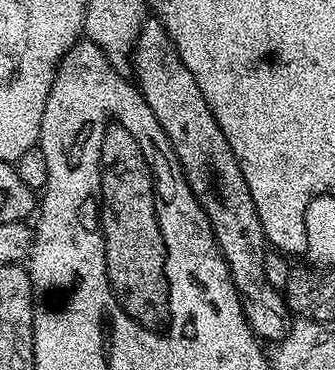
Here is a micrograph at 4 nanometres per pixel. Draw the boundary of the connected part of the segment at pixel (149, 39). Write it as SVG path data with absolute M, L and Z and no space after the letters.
M146 19L143 23L137 43L133 46L131 69L137 72L135 84L147 107L151 107L155 119L159 119L183 167L187 183L211 223L217 246L225 257L237 292L241 294L241 306L245 309L245 318L253 334L258 339L280 338L291 324L291 313L286 298L274 289L270 281L265 280L267 242L255 199L251 199L239 159L235 159L235 151L231 151L227 135L223 135L215 115L207 107L207 99L203 99L203 91L199 91L195 75L187 71L173 40L160 21Z

